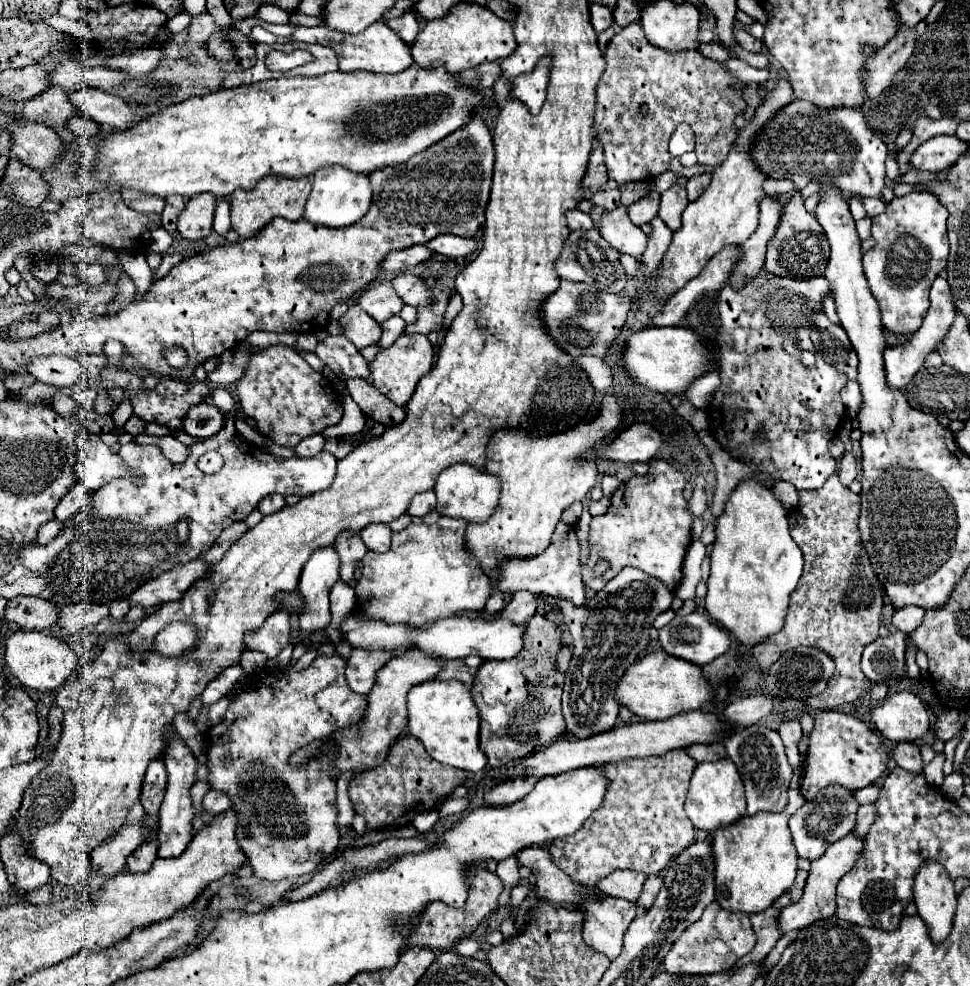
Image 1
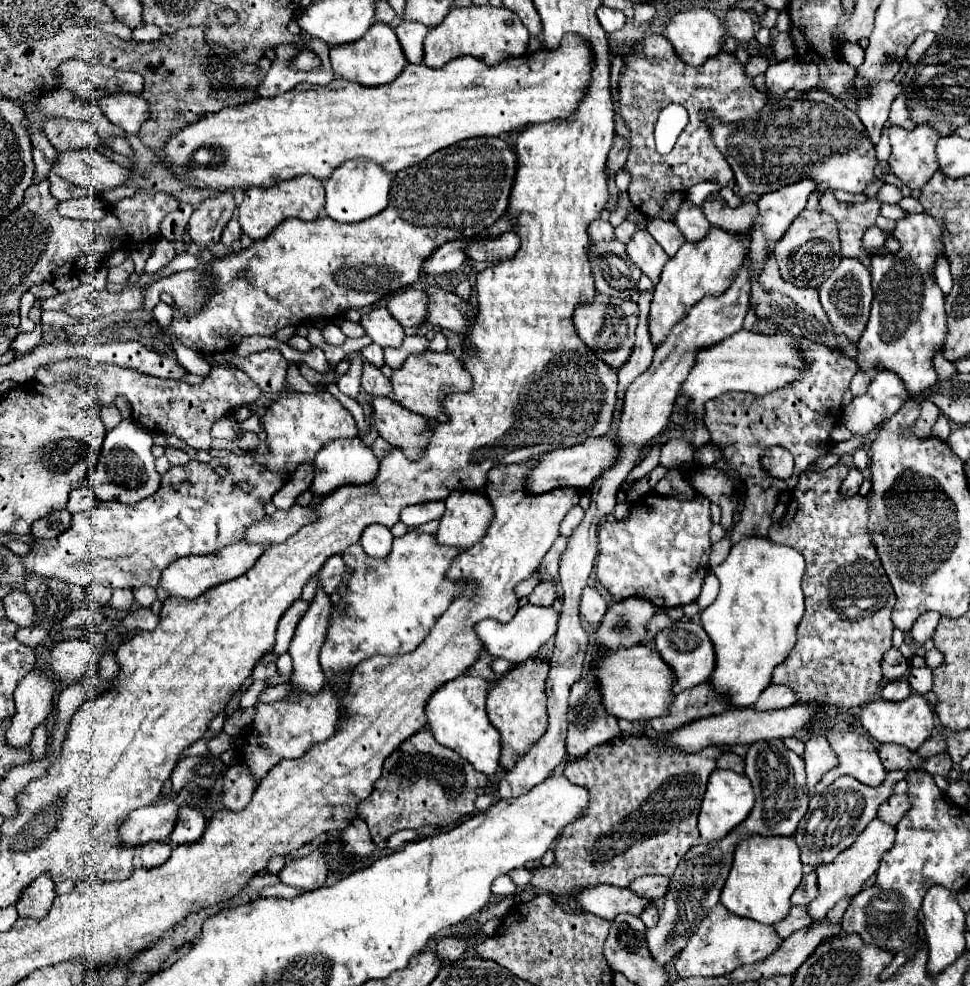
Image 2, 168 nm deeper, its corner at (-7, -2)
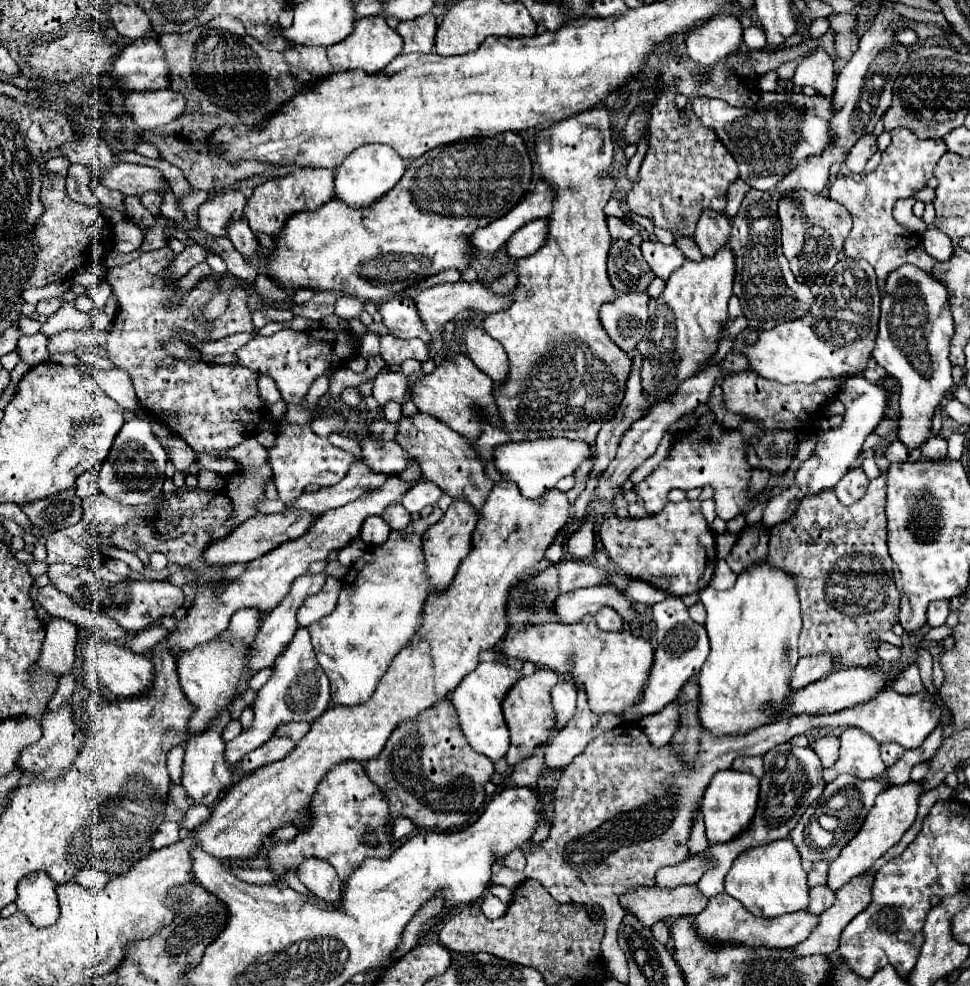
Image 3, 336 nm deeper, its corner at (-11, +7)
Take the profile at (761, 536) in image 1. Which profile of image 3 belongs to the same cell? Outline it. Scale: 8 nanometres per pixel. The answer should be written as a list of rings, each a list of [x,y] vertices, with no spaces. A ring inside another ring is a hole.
[[[759,564],[759,566],[753,566],[749,568],[747,572],[739,574],[737,576],[737,582],[733,588],[725,590],[725,592],[717,592],[715,588],[705,588],[701,594],[701,602],[705,604],[707,608],[707,622],[705,622],[705,628],[707,628],[707,636],[709,636],[709,642],[711,642],[711,652],[699,672],[699,722],[705,730],[709,730],[713,736],[737,736],[737,734],[749,734],[765,724],[771,724],[775,722],[783,712],[785,712],[785,700],[789,698],[789,694],[793,692],[791,690],[791,672],[799,660],[799,652],[797,652],[797,638],[799,638],[799,632],[801,632],[801,612],[799,612],[799,598],[795,598],[795,576],[791,574],[783,574],[779,572],[777,568],[769,568],[769,564]]]

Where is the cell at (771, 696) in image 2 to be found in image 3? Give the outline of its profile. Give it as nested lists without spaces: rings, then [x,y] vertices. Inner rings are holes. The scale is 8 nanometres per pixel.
[[[817,654],[817,656],[799,658],[799,664],[793,670],[791,686],[795,690],[801,690],[807,684],[813,684],[813,682],[821,680],[823,676],[831,674],[833,670],[835,670],[835,658],[829,656],[829,654]]]

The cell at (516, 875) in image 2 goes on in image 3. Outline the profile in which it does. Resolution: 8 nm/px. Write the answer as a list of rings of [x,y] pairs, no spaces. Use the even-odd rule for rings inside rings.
[[[515,848],[515,850],[511,850],[507,856],[505,856],[505,866],[507,868],[511,868],[511,870],[523,870],[525,868],[525,856],[523,856],[523,852],[519,850],[519,848]]]

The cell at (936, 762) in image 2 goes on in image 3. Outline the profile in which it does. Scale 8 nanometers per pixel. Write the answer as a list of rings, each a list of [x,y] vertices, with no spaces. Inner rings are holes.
[[[847,774],[837,776],[833,782],[829,782],[823,790],[823,796],[821,796],[825,800],[821,804],[813,804],[811,808],[807,808],[807,812],[801,816],[799,824],[789,834],[799,856],[803,860],[811,860],[811,862],[835,860],[839,856],[839,852],[843,850],[843,846],[857,834],[867,812],[873,808],[877,794],[881,794],[883,790],[887,790],[887,782],[883,782],[883,780],[859,780],[859,778],[847,776]],[[859,800],[861,800],[861,806],[859,806]],[[839,820],[841,820],[841,838],[837,838],[835,846],[831,846],[833,830],[827,830],[825,826],[831,824],[831,828],[835,828]]]

